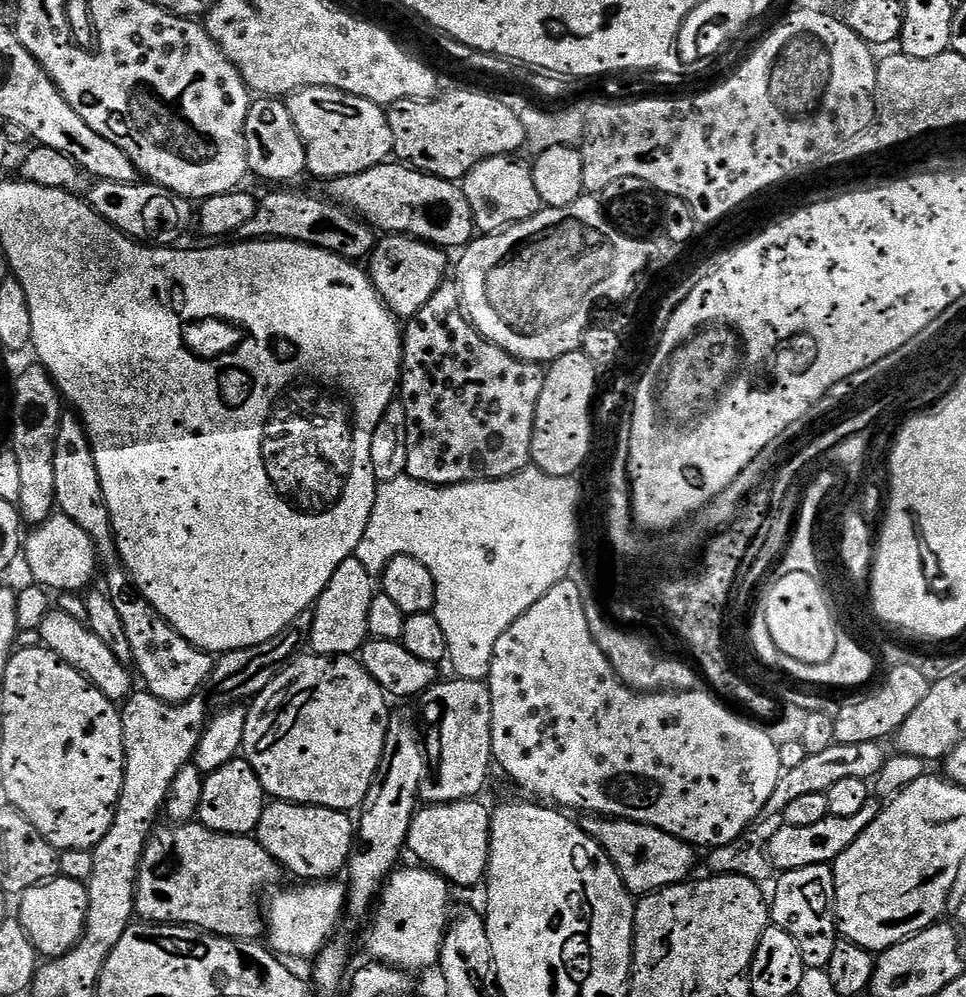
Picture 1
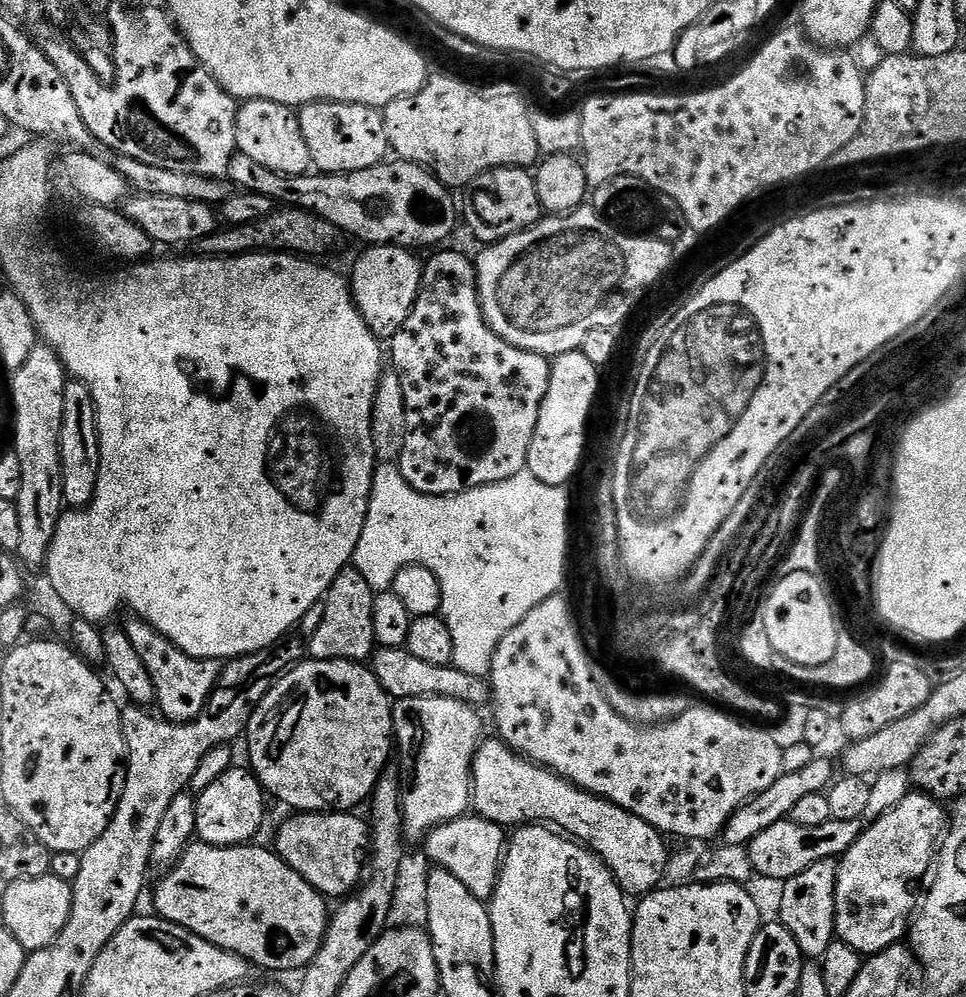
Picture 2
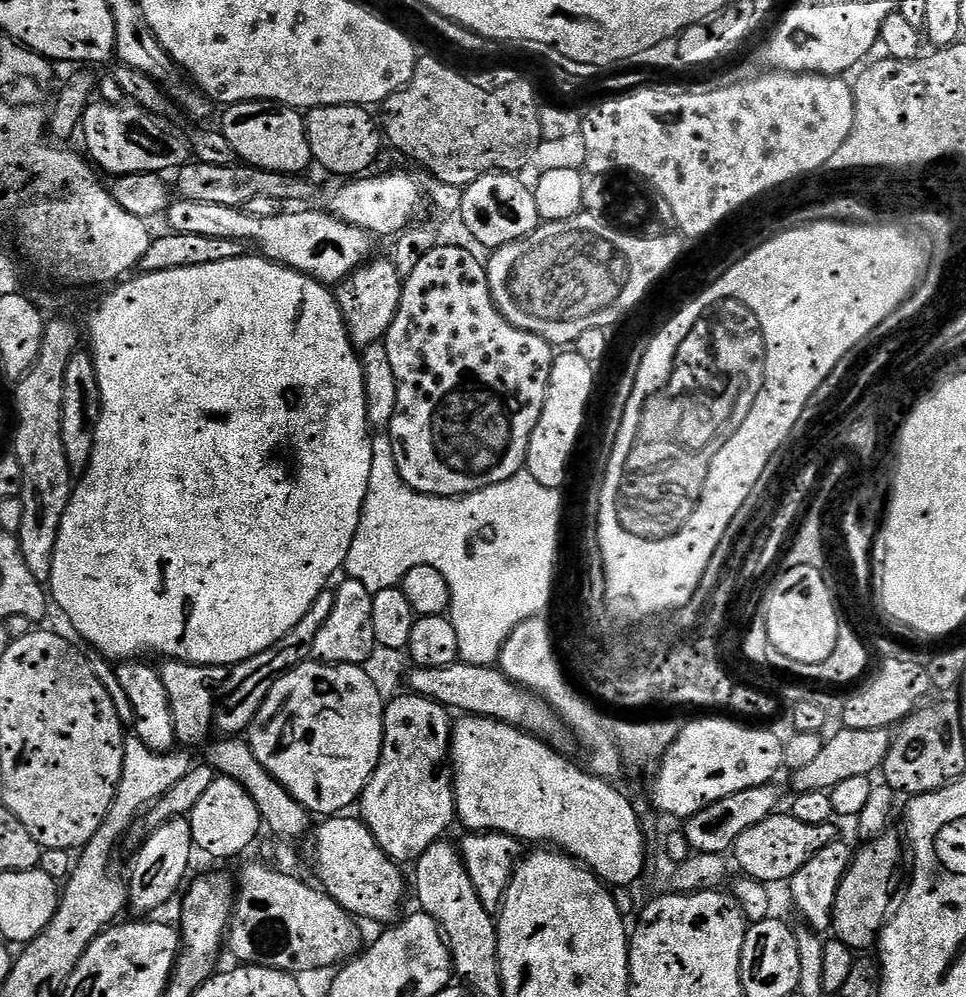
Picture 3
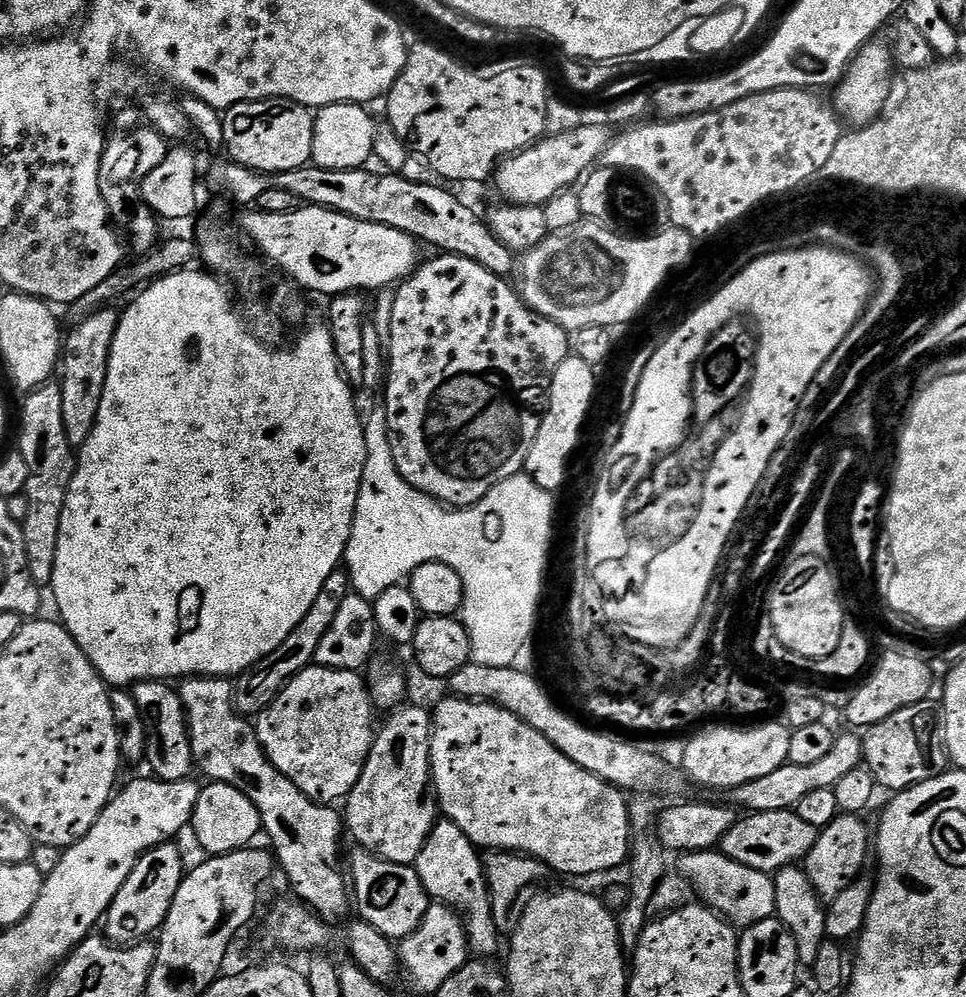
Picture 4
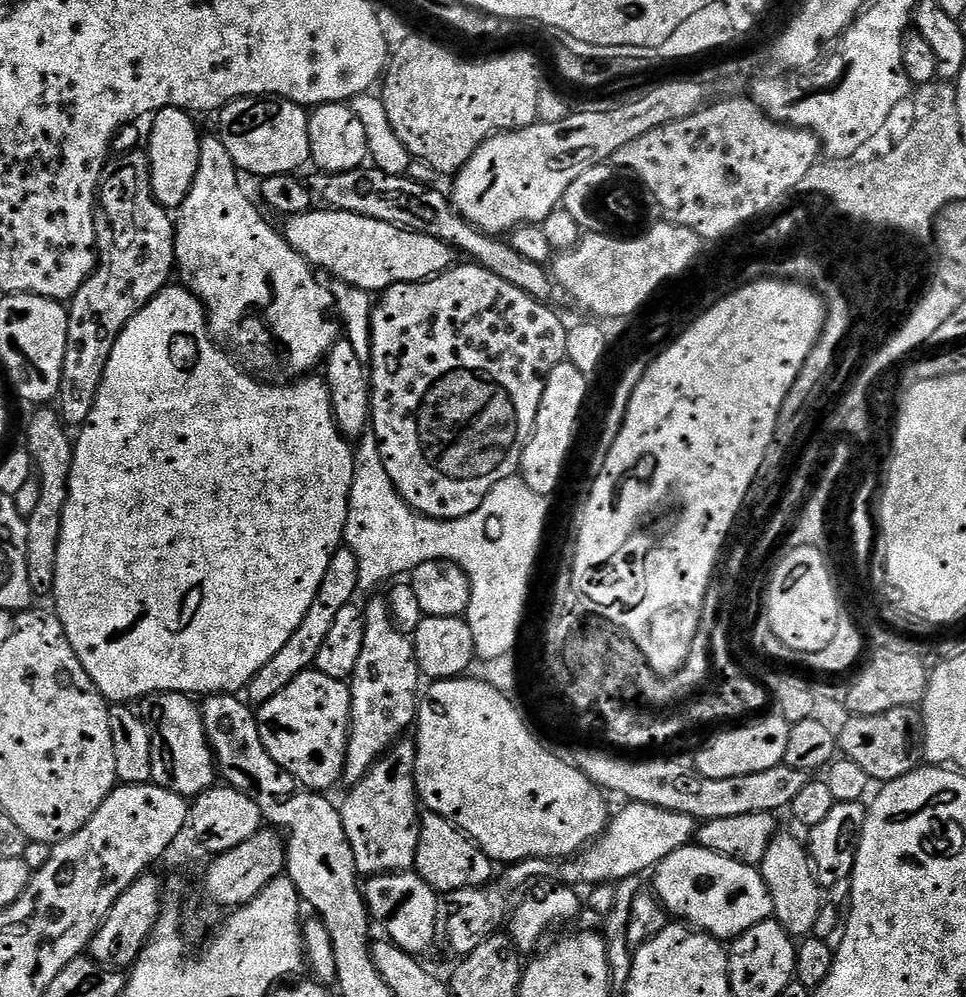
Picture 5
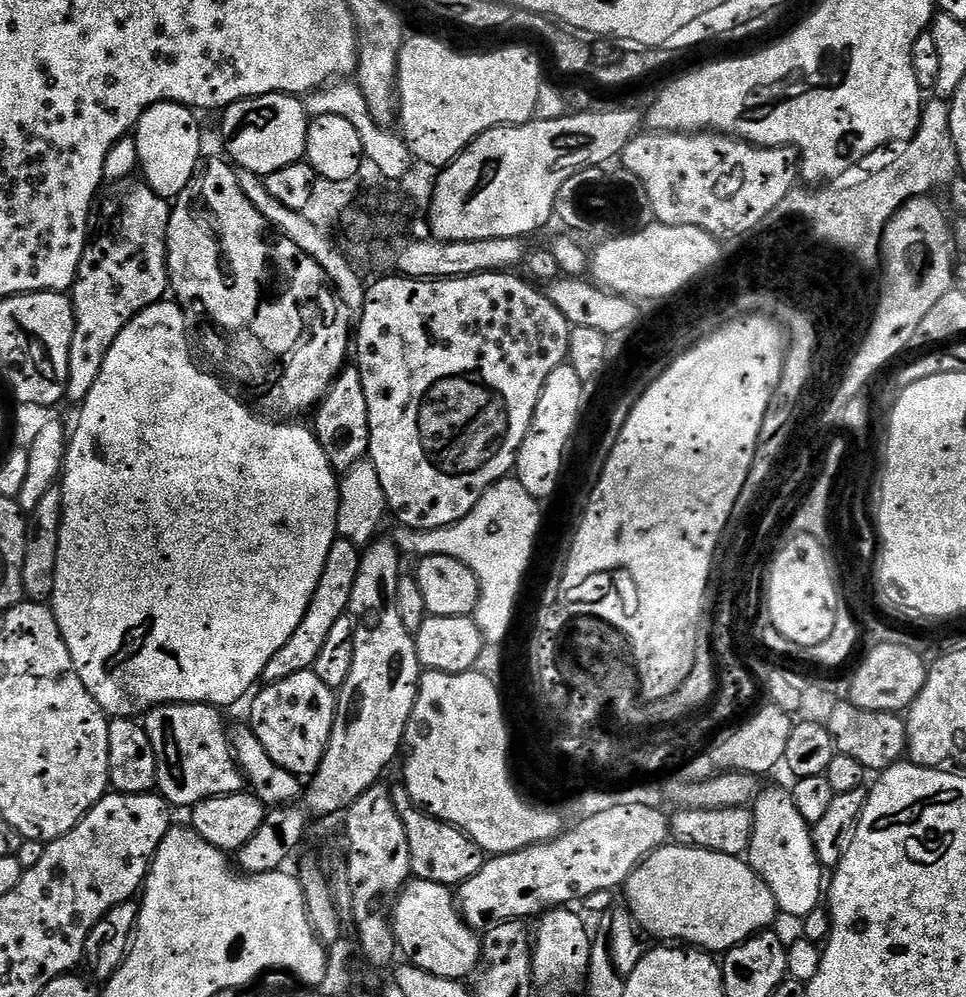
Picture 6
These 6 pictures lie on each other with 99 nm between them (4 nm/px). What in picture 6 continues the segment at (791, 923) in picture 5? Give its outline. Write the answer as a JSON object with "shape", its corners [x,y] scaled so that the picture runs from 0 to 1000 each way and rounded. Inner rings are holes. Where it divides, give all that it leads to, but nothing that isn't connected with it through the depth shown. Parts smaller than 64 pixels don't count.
{"shape":[[[792,789],[776,810],[778,840],[772,856],[772,866],[791,888],[799,894],[803,910],[816,919],[831,921],[850,910],[855,875],[843,853],[841,831],[826,816],[819,797],[807,790]]]}

